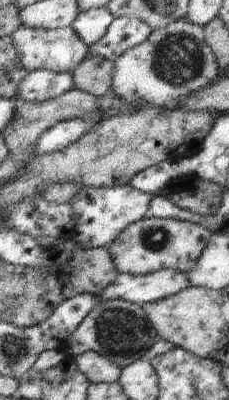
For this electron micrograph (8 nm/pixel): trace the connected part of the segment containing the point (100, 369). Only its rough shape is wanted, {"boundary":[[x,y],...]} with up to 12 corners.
{"boundary":[[89,350],[74,356],[92,384],[117,382],[121,368]]}

